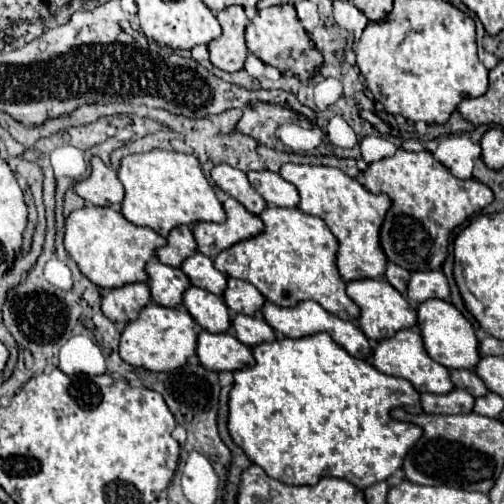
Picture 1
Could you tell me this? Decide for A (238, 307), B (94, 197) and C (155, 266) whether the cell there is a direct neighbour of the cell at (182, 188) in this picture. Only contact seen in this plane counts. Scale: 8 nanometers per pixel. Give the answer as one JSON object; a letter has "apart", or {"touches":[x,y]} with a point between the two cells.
{"A":"apart","B":{"touches":[123,188]},"C":"apart"}

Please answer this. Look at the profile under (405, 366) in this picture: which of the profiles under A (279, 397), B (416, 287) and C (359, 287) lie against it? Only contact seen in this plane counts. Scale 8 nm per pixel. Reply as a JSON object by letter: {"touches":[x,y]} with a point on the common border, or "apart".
{"A":{"touches":[396,376]},"B":"apart","C":{"touches":[395,334]}}

